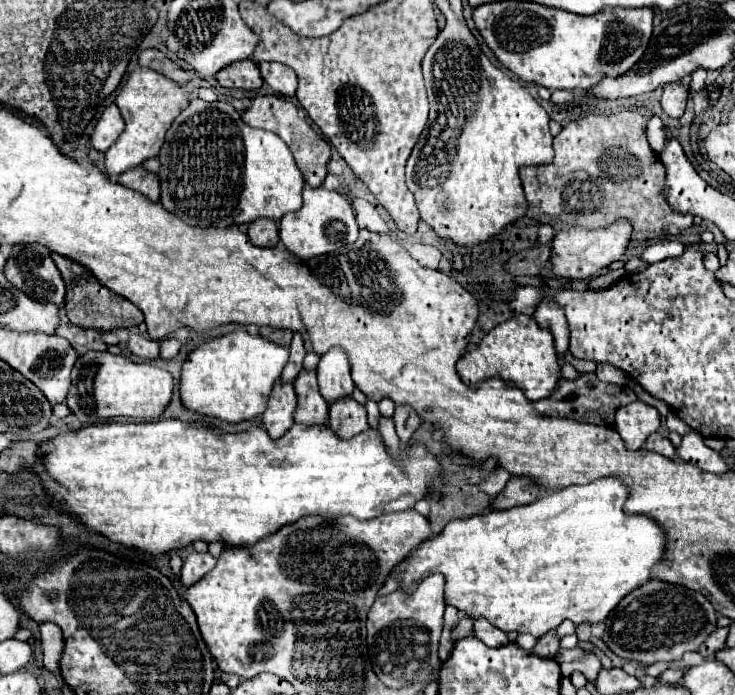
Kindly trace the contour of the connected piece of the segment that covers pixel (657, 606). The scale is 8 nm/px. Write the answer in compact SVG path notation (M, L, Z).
M650 580L630 592L612 610L610 618L606 618L606 632L602 640L616 656L654 664L680 660L686 652L696 652L714 630L716 610L700 592L662 580Z

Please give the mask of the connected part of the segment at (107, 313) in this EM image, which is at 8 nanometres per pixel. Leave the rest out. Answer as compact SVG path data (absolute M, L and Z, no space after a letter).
M52 254L54 264L58 266L64 282L66 282L66 316L72 324L82 328L96 328L96 330L114 330L114 328L134 328L144 322L144 316L138 306L134 306L124 296L114 294L106 286L102 286L96 276L82 266L80 262L66 258L62 254Z

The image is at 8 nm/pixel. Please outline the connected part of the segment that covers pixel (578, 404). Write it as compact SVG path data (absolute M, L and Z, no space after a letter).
M580 374L576 380L560 378L558 386L552 390L552 394L544 400L534 402L534 406L538 406L536 410L548 418L566 418L566 420L614 426L616 410L634 400L636 400L636 394L632 390L622 390L618 386L614 386L614 388L610 386L610 390L602 390L602 382L596 378L596 374Z

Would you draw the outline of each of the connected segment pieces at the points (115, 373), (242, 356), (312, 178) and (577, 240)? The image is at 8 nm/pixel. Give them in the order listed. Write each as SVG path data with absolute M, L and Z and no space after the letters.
M86 352L74 364L66 404L82 424L94 424L98 420L116 416L158 418L168 406L172 390L172 374L150 362L134 362L122 354L110 352Z
M248 330L210 338L188 354L180 376L180 398L186 408L206 416L216 416L234 424L250 420L266 410L270 390L286 362L286 346L262 336L252 336Z
M276 94L256 96L252 100L252 106L242 112L242 120L252 128L262 128L262 130L270 130L270 132L278 134L288 144L288 148L292 150L292 154L296 158L296 164L298 164L298 168L300 168L300 172L302 172L308 186L316 188L324 182L326 162L330 160L330 144L312 130L312 126L306 122L306 118L302 118L298 114L298 108L296 108L294 102L284 100Z
M616 218L606 228L586 230L586 228L568 228L560 230L552 240L552 264L556 278L562 280L586 280L598 274L598 270L606 268L614 260L620 260L626 252L626 246L632 236L632 224L626 218Z

